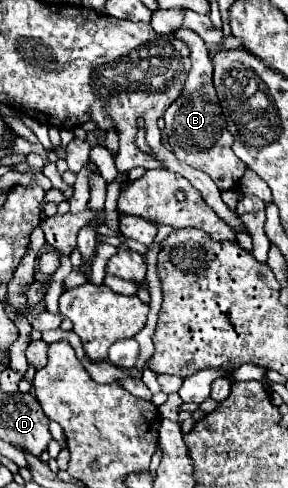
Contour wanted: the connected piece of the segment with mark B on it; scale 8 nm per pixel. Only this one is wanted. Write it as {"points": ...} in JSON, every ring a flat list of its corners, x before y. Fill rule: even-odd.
{"points":[[175,29,173,31,179,39,183,39,191,49,191,71,185,81,183,95,171,103,171,107,165,111,165,133,169,135,169,145,175,157,195,169,205,171,219,189,235,189,239,185,239,179,243,171,247,169,245,163,231,151,233,135,227,131,227,123,223,119,215,87,213,87,213,63,207,53,205,41,191,29]]}

